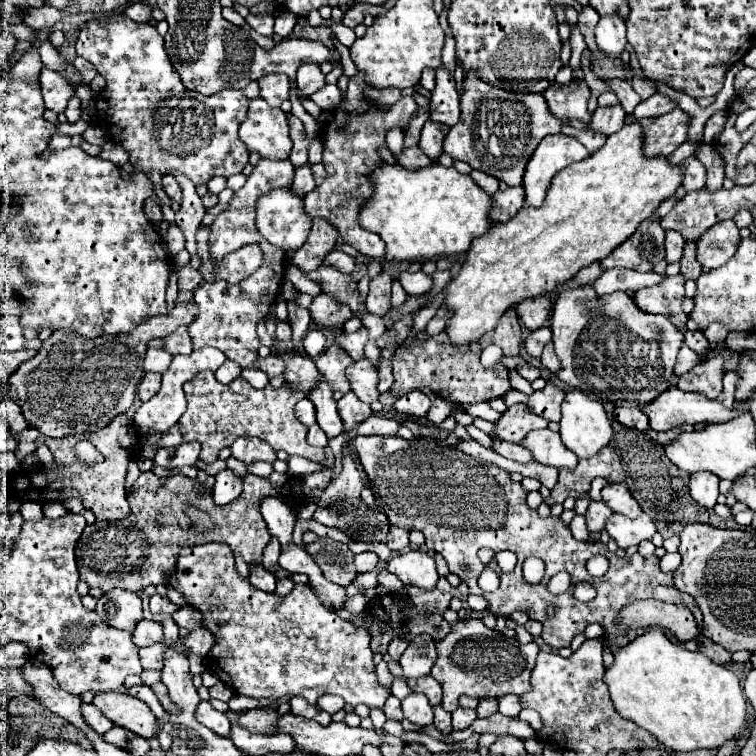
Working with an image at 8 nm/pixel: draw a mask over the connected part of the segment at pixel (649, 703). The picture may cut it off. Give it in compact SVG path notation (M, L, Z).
M649 629L629 645L621 647L615 653L615 663L605 671L605 683L609 685L611 701L619 715L655 735L659 743L671 751L687 753L697 749L717 749L731 739L741 739L749 727L747 697L735 673L709 661L701 653L693 653L671 643L659 629Z

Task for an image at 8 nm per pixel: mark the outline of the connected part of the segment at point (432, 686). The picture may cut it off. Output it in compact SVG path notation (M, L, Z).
M431 675L417 677L417 679L407 679L407 685L409 685L411 691L427 695L431 705L439 705L441 703L441 685Z

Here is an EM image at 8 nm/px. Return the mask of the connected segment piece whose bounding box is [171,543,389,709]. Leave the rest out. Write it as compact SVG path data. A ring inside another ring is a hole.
M205 543L193 549L183 549L171 585L185 595L189 605L203 613L203 627L215 635L209 661L219 671L217 675L221 681L225 681L225 685L229 685L237 695L255 699L303 697L309 705L317 705L317 699L329 693L343 697L345 703L353 707L363 703L367 707L383 709L389 691L377 683L373 653L369 649L371 635L365 629L353 627L349 621L337 617L335 611L329 611L309 585L295 585L287 597L259 591L237 575L233 553L225 543Z

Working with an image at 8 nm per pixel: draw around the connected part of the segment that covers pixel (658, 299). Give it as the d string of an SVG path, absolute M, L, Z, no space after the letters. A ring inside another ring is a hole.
M681 273L675 277L665 277L659 285L637 291L635 303L643 311L665 315L675 327L681 329L689 321L689 315L681 307L685 299L683 285L685 285L685 277Z

